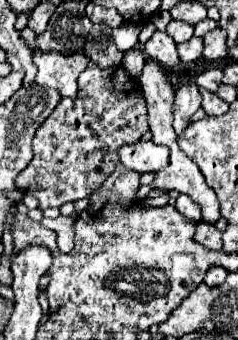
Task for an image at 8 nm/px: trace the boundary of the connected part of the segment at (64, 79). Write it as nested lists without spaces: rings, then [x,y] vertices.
[[[35,50],[33,62],[37,66],[35,82],[39,86],[55,88],[61,96],[77,96],[77,78],[87,68],[89,58],[85,54],[61,54]]]

